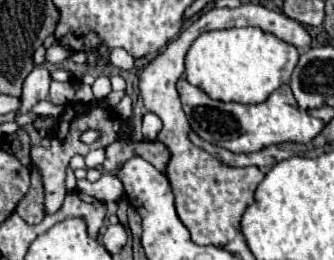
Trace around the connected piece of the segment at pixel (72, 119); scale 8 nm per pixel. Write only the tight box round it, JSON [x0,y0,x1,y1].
[31,104,131,214]

